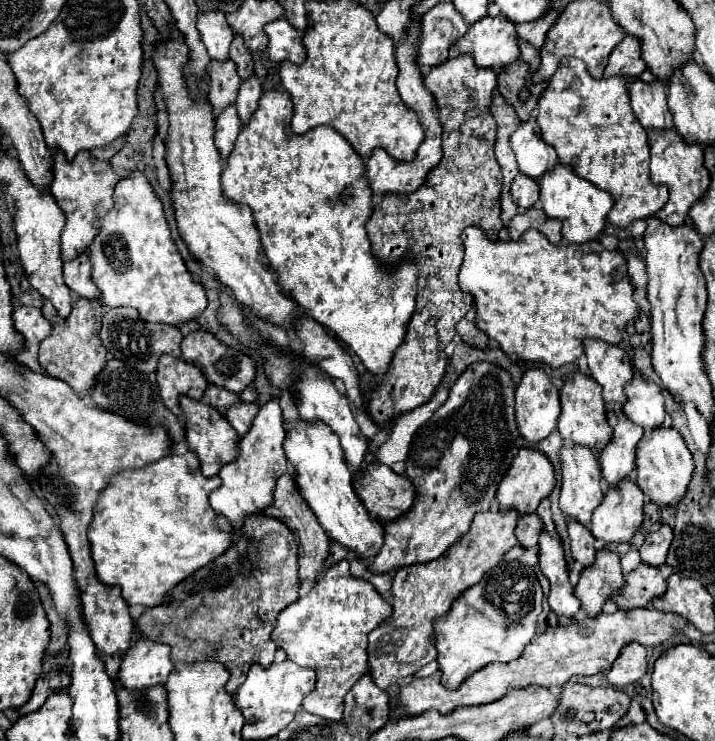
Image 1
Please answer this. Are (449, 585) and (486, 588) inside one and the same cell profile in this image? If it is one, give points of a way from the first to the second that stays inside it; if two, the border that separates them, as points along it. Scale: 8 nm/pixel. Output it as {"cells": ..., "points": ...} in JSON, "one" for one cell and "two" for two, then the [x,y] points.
{"cells":"two","points":[[436,659],[436,647],[432,642],[434,620],[447,616],[455,599],[458,599],[467,589],[479,583],[483,575],[491,571],[502,560]]}

